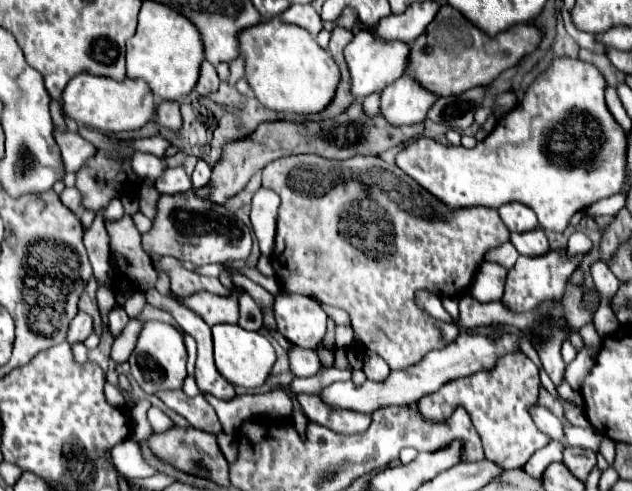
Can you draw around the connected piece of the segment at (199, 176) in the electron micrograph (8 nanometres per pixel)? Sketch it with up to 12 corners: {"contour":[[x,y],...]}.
{"contour":[[204,159],[192,173],[194,187],[210,181],[210,165]]}

